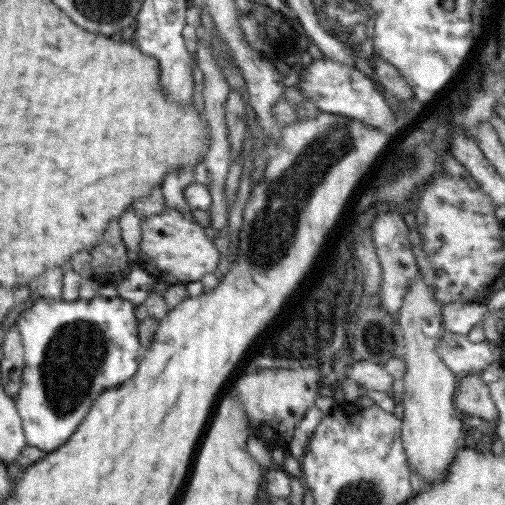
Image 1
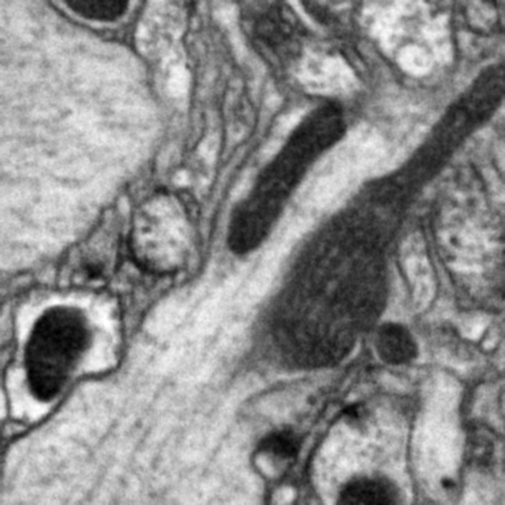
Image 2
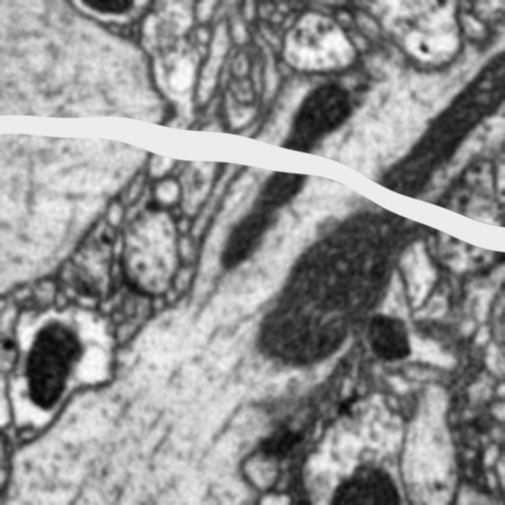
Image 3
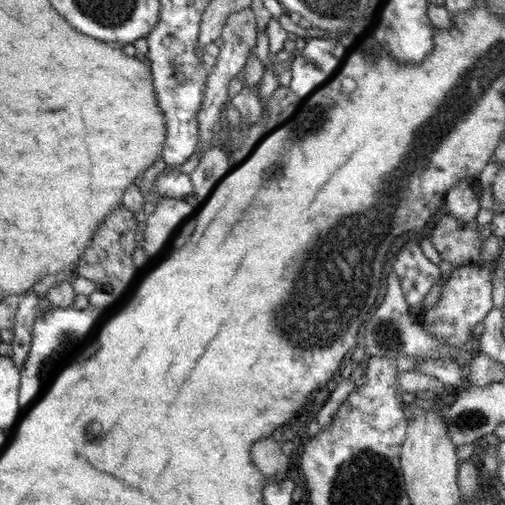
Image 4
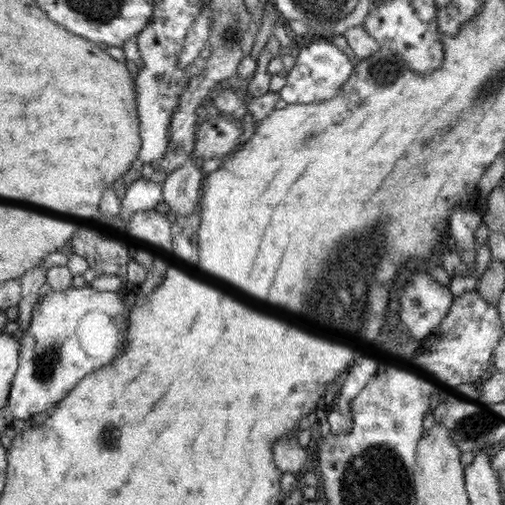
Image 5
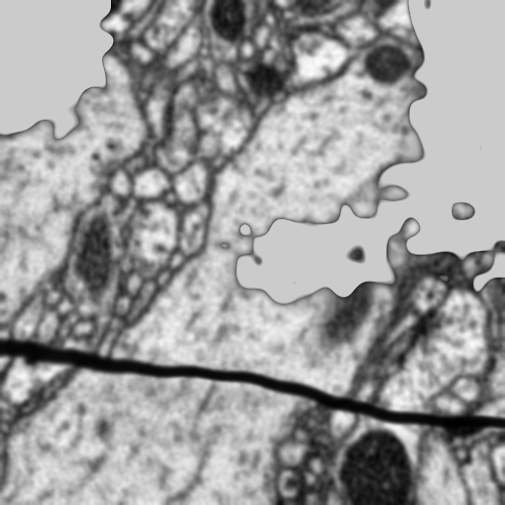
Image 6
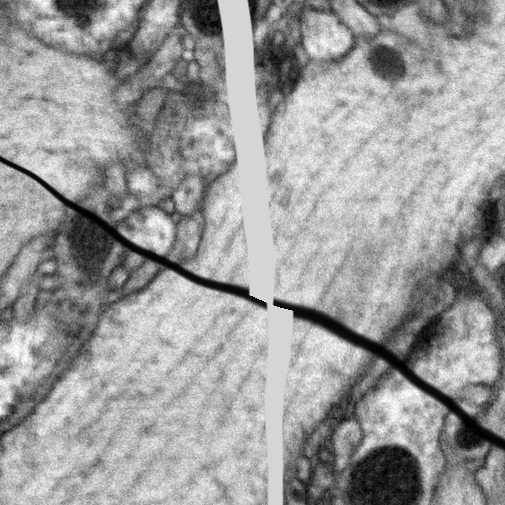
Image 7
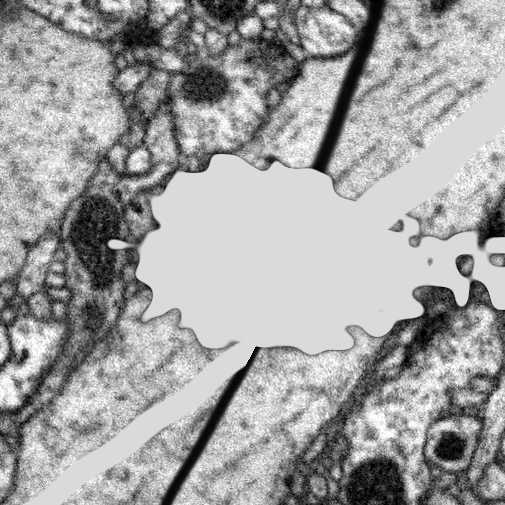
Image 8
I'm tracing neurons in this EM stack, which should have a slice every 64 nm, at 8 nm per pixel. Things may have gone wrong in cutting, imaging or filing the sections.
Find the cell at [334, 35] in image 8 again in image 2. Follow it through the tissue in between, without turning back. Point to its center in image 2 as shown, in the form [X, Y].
[318, 70]

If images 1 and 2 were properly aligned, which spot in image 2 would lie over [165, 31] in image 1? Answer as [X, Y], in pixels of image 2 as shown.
[165, 35]

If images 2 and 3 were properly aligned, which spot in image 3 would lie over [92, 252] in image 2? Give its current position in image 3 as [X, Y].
[86, 268]

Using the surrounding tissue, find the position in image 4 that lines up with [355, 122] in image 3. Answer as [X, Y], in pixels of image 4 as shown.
[341, 132]

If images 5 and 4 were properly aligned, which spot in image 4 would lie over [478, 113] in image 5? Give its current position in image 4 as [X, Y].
[473, 105]

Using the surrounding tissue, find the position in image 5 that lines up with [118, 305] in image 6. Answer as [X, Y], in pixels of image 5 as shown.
[131, 268]

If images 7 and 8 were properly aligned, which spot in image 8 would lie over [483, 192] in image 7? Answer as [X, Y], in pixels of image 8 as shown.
[486, 202]

